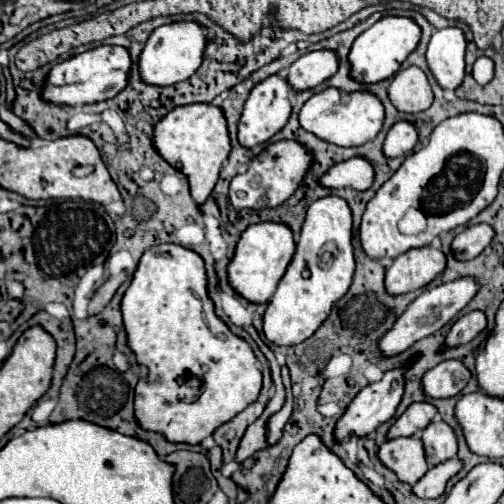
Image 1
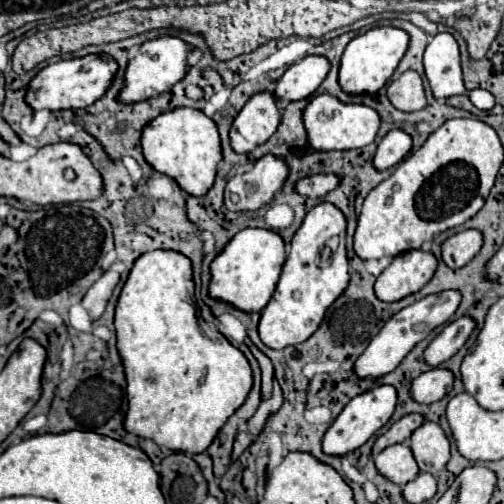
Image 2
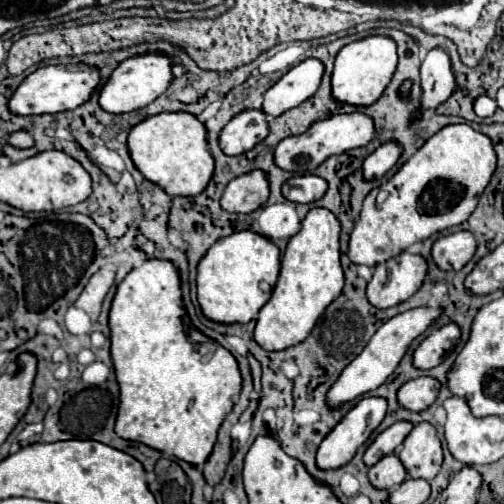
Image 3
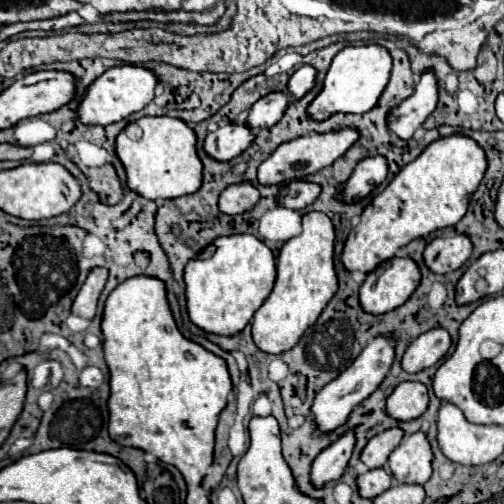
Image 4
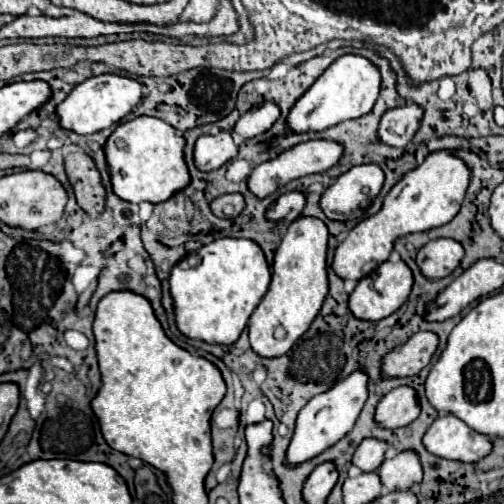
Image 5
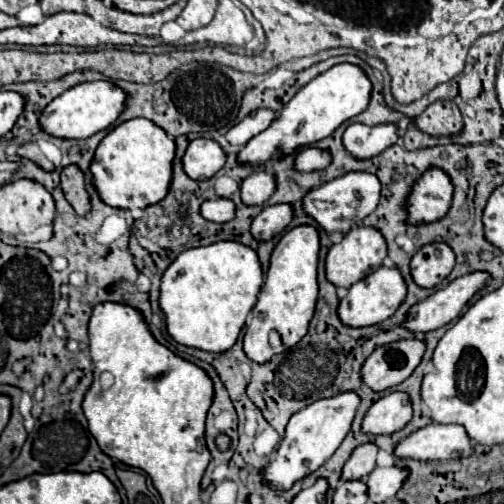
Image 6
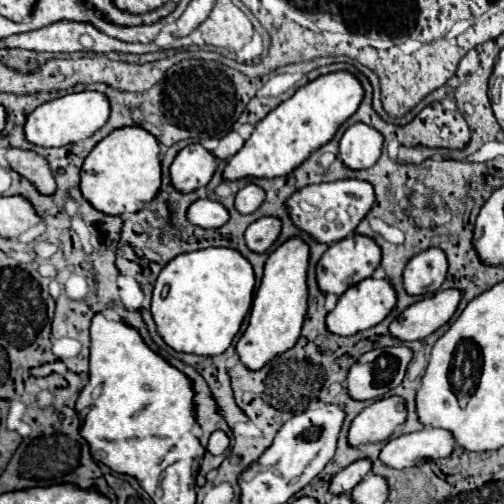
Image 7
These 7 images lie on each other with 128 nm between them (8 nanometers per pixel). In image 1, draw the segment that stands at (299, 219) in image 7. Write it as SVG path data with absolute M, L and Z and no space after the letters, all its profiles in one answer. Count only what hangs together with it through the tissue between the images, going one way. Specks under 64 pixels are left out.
M400 120L390 128L388 140L384 140L384 154L390 158L404 156L416 146L416 142L418 142L416 126L412 122Z

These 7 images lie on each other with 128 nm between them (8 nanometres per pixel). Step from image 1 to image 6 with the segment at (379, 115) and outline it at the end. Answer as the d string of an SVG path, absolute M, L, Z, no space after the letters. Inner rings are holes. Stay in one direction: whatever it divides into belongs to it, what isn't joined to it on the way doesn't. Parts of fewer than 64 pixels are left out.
M306 146L296 154L294 168L298 172L314 172L314 170L324 170L332 162L330 150L320 150L314 146ZM252 172L244 182L242 182L242 202L248 206L254 204L264 204L272 192L276 190L276 174L270 172Z

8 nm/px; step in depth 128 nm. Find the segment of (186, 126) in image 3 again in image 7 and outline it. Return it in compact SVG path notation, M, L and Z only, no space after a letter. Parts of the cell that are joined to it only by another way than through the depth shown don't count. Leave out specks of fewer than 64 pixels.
M124 126L110 132L102 142L88 154L80 172L80 190L84 198L104 214L138 212L160 192L162 164L160 164L160 142L148 130L140 126Z

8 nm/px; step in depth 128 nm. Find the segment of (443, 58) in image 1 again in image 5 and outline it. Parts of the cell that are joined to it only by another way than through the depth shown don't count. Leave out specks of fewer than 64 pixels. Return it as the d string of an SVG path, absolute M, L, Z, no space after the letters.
M404 104L400 108L392 108L382 116L378 136L382 142L390 146L404 148L420 128L424 110L418 104Z

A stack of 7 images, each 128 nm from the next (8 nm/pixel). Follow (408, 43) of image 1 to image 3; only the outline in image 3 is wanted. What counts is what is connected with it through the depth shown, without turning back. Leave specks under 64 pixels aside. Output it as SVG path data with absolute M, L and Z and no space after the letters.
M366 36L362 40L354 40L346 44L334 64L332 72L332 96L338 102L354 104L354 106L368 106L376 102L384 88L388 86L394 70L396 70L398 54L396 54L396 42L388 36Z

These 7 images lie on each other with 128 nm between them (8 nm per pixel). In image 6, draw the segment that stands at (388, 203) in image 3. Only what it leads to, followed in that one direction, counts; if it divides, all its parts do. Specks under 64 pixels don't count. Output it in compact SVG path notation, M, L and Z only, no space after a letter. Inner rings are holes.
M428 168L414 184L406 196L406 222L408 224L432 224L442 220L454 196L454 184L450 176L440 168ZM356 226L352 228L342 242L334 244L326 256L326 278L334 286L350 288L354 282L362 280L364 276L370 276L376 268L382 266L382 260L386 258L386 240L380 230L372 226Z

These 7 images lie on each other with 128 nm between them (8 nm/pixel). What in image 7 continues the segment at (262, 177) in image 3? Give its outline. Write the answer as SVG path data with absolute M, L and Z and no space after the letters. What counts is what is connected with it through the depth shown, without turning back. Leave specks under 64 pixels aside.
M196 200L188 208L188 220L200 228L220 228L228 222L228 210L216 200Z

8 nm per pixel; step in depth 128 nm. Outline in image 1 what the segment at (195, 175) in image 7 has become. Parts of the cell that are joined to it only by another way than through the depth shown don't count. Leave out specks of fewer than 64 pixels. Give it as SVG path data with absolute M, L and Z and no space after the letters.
M272 74L264 82L260 82L252 88L252 92L244 104L244 110L242 110L242 118L238 122L238 140L242 146L252 148L256 144L262 144L284 128L284 124L288 122L290 112L292 112L288 94L290 94L290 84L280 74Z

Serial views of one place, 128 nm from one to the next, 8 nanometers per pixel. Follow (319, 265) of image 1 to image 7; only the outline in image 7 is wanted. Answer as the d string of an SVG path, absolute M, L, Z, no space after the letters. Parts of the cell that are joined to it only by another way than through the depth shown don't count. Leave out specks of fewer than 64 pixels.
M298 236L288 238L274 252L270 252L262 284L252 302L248 328L236 344L236 352L242 364L246 364L248 368L260 370L274 356L290 350L298 342L302 324L308 314L308 262L310 246Z

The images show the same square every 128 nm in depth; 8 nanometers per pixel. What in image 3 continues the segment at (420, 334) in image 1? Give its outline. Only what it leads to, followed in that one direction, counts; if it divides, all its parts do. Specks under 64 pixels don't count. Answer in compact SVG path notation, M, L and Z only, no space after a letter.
M418 306L418 308L406 310L402 314L396 314L388 322L384 322L378 328L378 332L372 336L372 340L366 344L366 348L360 352L360 356L356 356L356 360L352 360L344 368L344 372L340 374L340 378L336 380L336 384L330 388L330 392L328 392L328 404L330 406L340 406L340 404L344 404L348 400L354 400L356 396L360 396L364 392L372 392L380 384L384 384L384 380L400 364L400 360L406 354L406 350L412 344L412 340L416 340L420 334L424 334L426 328L440 318L440 314L442 314L440 306Z

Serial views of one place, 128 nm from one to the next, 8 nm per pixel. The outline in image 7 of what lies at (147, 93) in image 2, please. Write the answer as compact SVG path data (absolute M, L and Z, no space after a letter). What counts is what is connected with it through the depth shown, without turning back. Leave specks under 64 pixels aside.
M96 90L72 92L36 108L32 116L28 116L26 120L26 138L32 144L46 146L46 148L66 146L66 144L74 144L90 138L96 130L100 130L108 122L108 118L110 118L110 102L102 92L96 92Z

